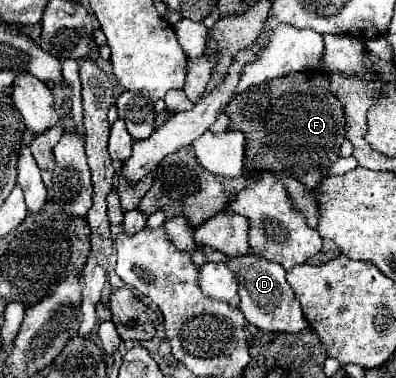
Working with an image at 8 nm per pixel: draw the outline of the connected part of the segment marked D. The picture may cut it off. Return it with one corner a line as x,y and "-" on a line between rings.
253,254
229,258
227,266
237,274
239,298
241,298
239,308
243,310
249,324
253,324
265,332
289,332
289,334
295,334
295,332
309,328
309,322
305,320
301,306
295,300
295,294
285,280
283,266
269,262
269,260
263,260
263,258
257,258

